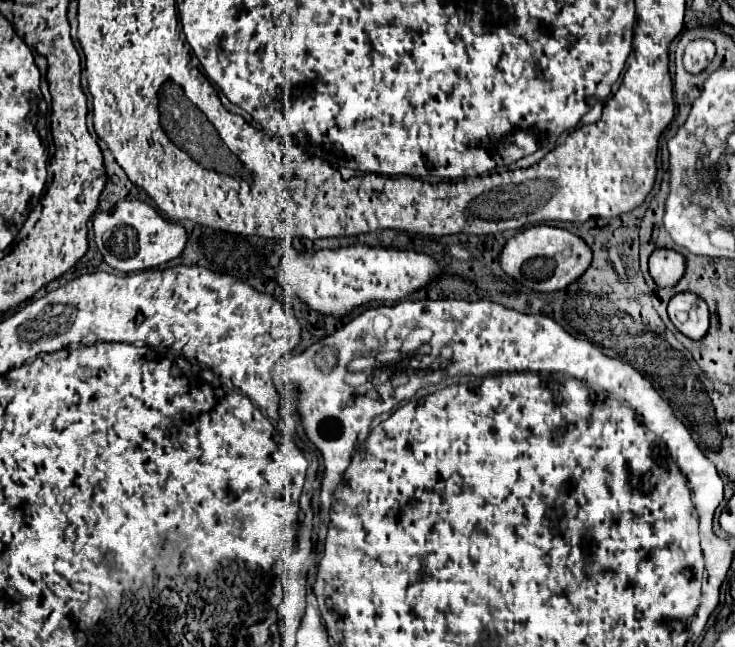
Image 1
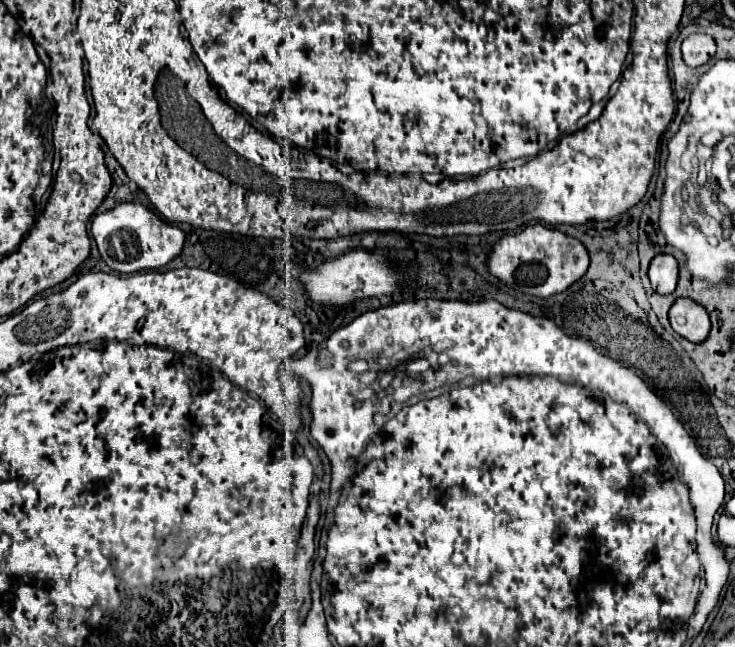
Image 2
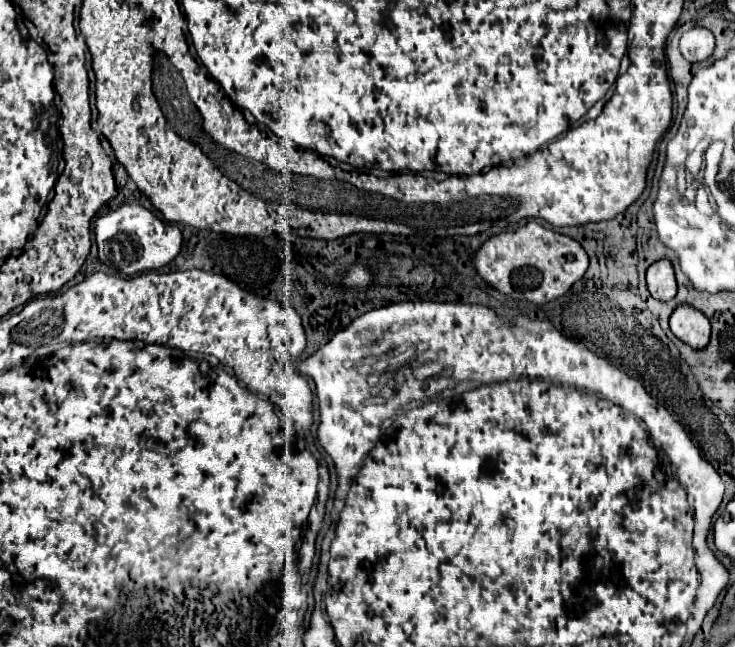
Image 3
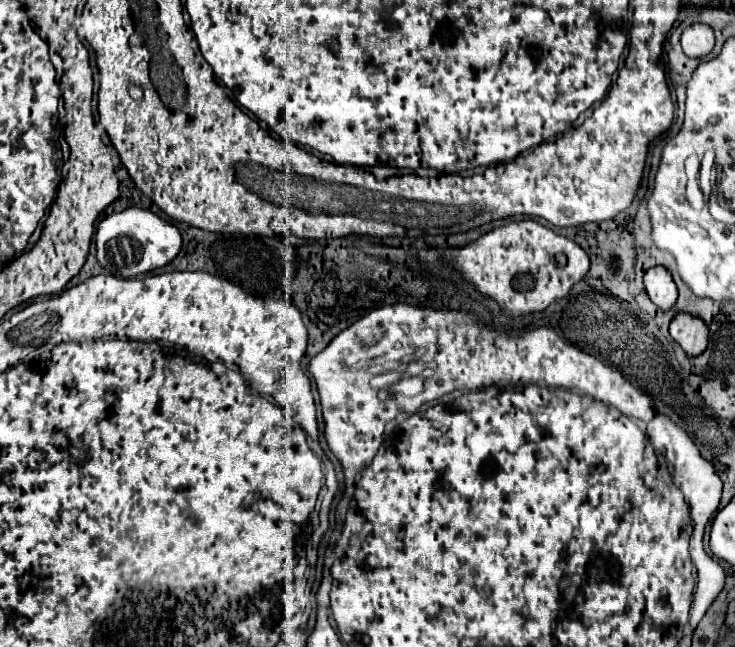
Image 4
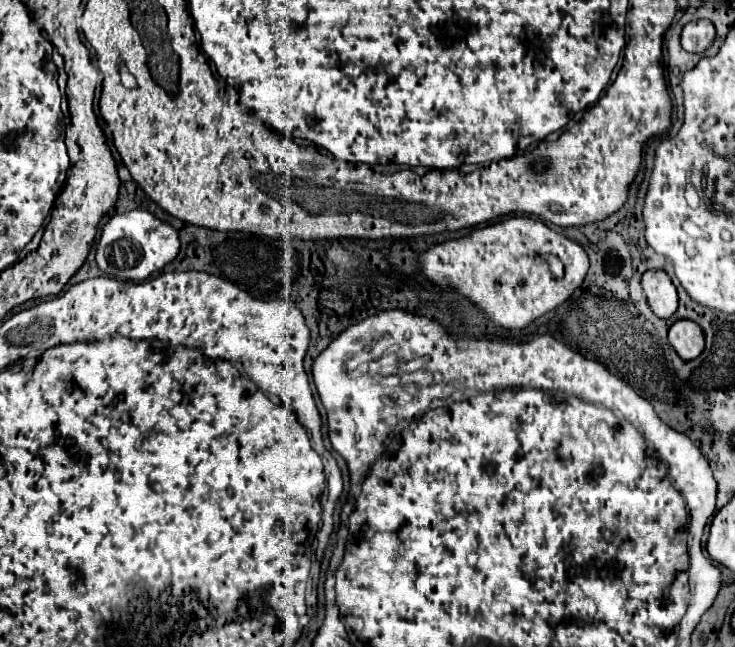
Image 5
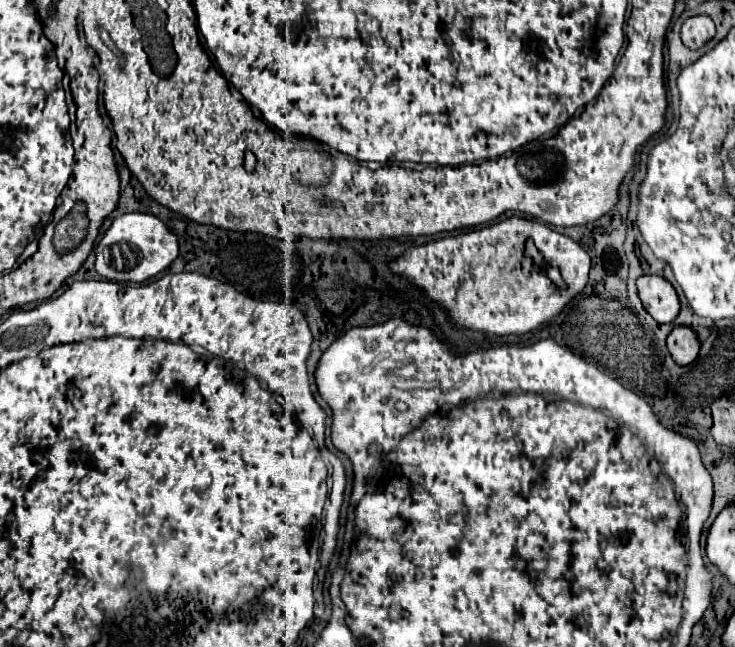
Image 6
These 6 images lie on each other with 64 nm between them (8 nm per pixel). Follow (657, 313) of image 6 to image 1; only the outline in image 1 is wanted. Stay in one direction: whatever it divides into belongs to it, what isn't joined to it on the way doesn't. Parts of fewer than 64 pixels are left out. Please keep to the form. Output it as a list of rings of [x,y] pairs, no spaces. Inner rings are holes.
[[[656,250],[650,256],[650,276],[658,288],[672,288],[684,274],[684,258],[674,250]]]

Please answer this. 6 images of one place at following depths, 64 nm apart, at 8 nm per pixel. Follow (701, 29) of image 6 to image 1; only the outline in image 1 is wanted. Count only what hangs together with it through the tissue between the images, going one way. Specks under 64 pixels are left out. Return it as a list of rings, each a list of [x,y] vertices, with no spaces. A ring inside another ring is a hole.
[[[696,38],[696,40],[688,42],[688,46],[684,50],[684,68],[692,74],[698,74],[714,58],[714,50],[716,50],[716,46],[712,40]]]

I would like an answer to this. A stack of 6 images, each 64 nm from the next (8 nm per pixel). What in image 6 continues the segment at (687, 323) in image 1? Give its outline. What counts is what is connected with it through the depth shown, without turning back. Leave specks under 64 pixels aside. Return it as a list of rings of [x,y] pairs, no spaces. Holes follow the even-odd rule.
[[[678,326],[670,332],[668,340],[666,340],[668,352],[672,356],[672,360],[678,366],[688,366],[694,362],[694,358],[698,356],[700,344],[696,340],[696,334],[692,332],[692,328],[688,326]]]

